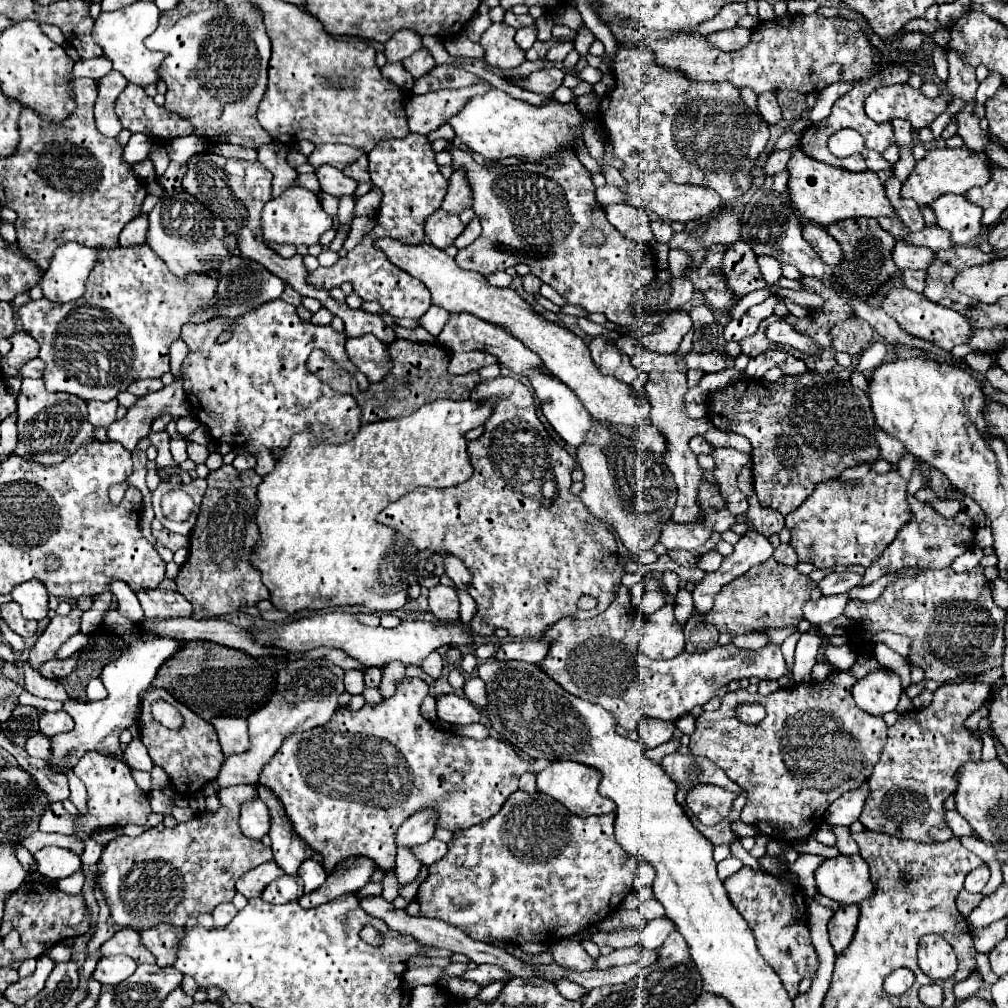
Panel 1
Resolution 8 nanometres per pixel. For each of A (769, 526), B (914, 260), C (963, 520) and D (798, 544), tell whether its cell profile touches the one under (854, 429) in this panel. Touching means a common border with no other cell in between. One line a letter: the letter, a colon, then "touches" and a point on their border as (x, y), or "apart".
A: touches (773, 509)
B: apart
C: apart
D: touches (809, 495)

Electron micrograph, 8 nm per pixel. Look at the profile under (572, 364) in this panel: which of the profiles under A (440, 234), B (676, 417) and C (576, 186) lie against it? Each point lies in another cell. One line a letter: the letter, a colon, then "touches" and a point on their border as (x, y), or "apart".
A: touches (436, 246)
B: touches (650, 409)
C: touches (468, 269)

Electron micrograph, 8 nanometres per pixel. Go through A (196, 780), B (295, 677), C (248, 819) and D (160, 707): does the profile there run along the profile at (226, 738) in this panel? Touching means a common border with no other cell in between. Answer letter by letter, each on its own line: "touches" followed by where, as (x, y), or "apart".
A: touches (218, 740)
B: touches (249, 742)
C: apart
D: apart

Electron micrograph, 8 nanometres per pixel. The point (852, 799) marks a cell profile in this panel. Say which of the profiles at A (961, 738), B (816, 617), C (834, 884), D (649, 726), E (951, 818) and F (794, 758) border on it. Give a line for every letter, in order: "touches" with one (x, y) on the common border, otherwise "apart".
A: touches (865, 799)
B: apart
C: apart
D: apart
E: apart
F: touches (839, 797)

